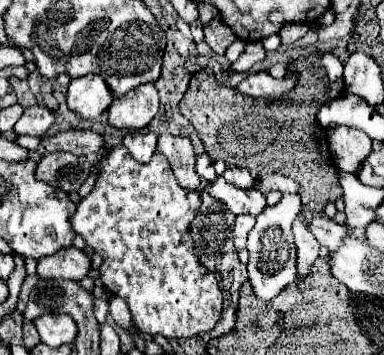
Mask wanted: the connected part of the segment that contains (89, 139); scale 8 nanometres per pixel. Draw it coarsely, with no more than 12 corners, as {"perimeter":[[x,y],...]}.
{"perimeter":[[65,130],[45,136],[41,156],[71,152],[87,156],[103,150],[95,130]]}

